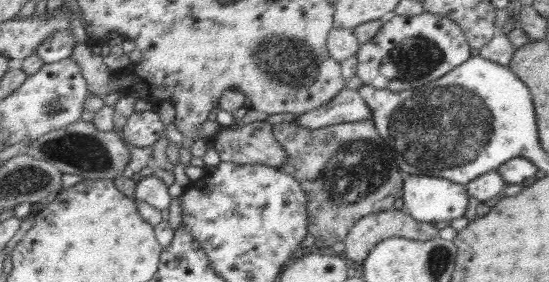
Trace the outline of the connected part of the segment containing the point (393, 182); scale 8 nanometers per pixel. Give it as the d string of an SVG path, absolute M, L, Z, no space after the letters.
M297 120L280 122L275 125L274 135L286 151L289 151L288 163L278 168L298 179L309 195L309 228L316 239L316 246L320 249L331 248L340 241L345 242L353 227L362 218L394 209L388 201L396 201L398 197L403 197L404 181L408 173L404 173L401 167L397 166L394 150L381 138L374 120L341 123L322 129L304 127L299 125Z

